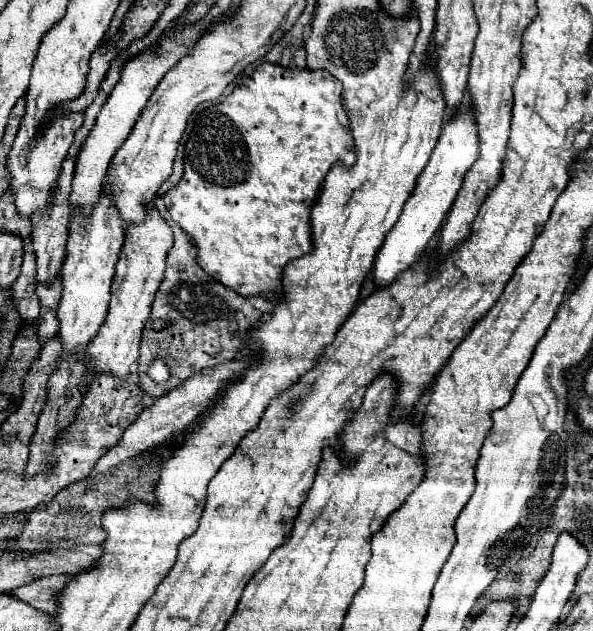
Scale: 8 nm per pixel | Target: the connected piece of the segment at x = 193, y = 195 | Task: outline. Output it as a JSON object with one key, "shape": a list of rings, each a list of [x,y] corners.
{"shape":[[[263,62],[243,84],[235,86],[235,90],[219,104],[213,104],[205,108],[193,126],[193,132],[189,136],[189,142],[185,146],[185,174],[181,182],[169,190],[163,200],[171,214],[171,218],[195,240],[195,246],[199,248],[199,266],[217,282],[225,284],[227,288],[233,288],[241,296],[263,296],[277,294],[283,290],[283,268],[305,254],[313,250],[313,236],[311,236],[311,208],[319,196],[319,190],[323,186],[323,180],[327,172],[335,166],[343,164],[345,168],[351,168],[355,164],[355,140],[351,134],[351,122],[347,116],[347,110],[341,102],[341,82],[333,80],[323,70],[301,70],[301,68],[283,68],[277,64]]]}

